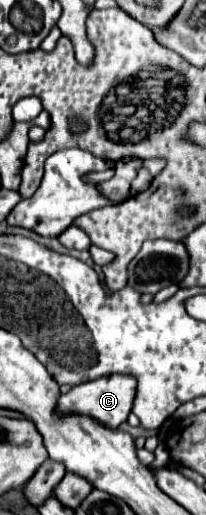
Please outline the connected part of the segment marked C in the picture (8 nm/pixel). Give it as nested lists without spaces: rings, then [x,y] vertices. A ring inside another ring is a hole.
[[[124,375],[102,377],[102,379],[96,379],[96,381],[76,385],[68,393],[60,395],[60,399],[56,403],[56,411],[58,411],[58,415],[86,415],[86,417],[96,419],[104,427],[116,429],[120,423],[124,423],[128,419],[134,393],[136,393],[134,377],[124,377]]]

